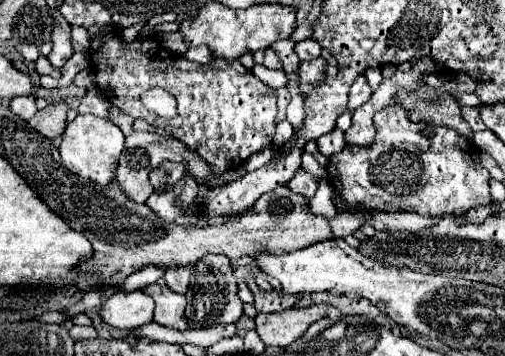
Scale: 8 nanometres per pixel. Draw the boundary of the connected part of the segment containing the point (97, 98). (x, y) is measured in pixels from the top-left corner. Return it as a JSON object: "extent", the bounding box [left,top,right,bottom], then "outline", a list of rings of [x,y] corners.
{"extent":[67,87,112,120],"outline":[[[92,87],[84,93],[78,109],[68,111],[67,120],[73,120],[77,115],[84,115],[84,113],[92,113],[92,115],[98,115],[98,117],[108,117],[110,107],[112,107],[112,103],[106,99],[106,95],[98,87]]]}

